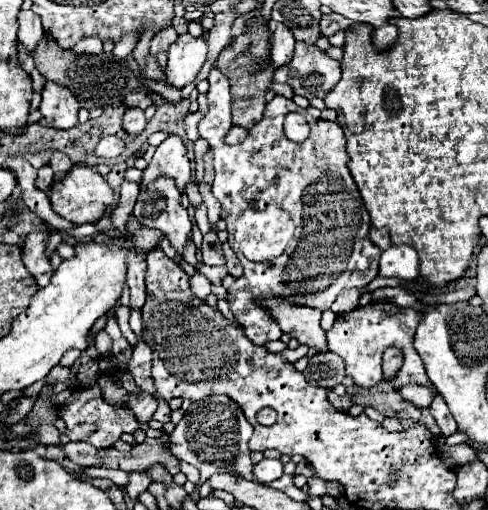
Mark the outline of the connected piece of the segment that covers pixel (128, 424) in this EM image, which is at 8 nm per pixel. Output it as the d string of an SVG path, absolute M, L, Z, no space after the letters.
M99 386L77 388L75 394L77 394L77 400L73 400L71 406L61 410L61 418L67 424L67 436L71 442L89 442L95 448L111 448L113 442L119 440L119 436L123 432L133 434L139 428L139 420L135 418L135 414L131 410L113 408L111 404L107 404L103 400Z

